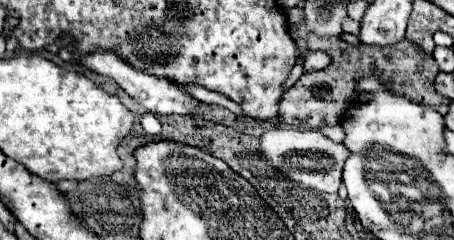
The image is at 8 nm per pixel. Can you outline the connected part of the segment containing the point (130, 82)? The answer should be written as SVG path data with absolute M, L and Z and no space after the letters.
M102 50L100 52L92 52L92 54L84 56L84 60L80 60L80 64L90 68L92 72L98 72L102 76L112 78L120 88L126 90L126 94L130 94L138 104L142 104L152 114L160 114L160 116L168 116L168 114L192 116L194 110L198 106L202 106L200 100L196 100L192 94L182 90L178 84L172 84L170 80L164 80L164 78L150 76L146 72L136 72L136 70L128 68L128 64L124 64L124 60L120 60L118 56L112 56L112 52L102 52Z

